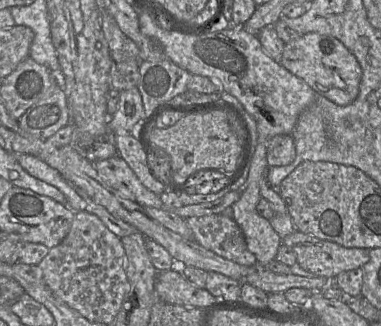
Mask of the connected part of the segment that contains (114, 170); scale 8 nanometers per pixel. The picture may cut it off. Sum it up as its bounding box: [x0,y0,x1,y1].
[92,155,164,208]

